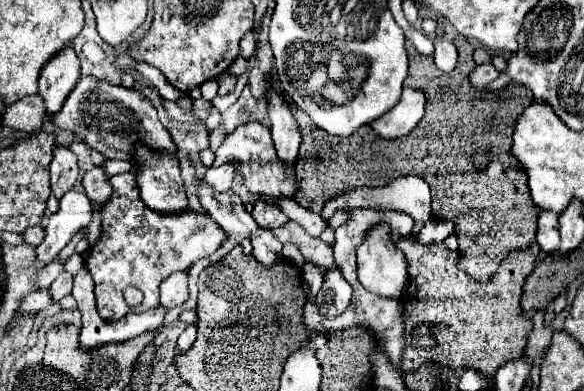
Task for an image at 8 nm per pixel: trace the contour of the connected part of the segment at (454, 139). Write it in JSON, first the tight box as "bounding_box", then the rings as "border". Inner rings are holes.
{"bounding_box":[296,36,540,282],"border":[[[462,36],[454,38],[454,44],[458,48],[458,64],[452,72],[442,72],[436,68],[432,56],[420,56],[412,44],[406,44],[408,58],[410,58],[410,70],[404,80],[404,86],[420,88],[426,94],[426,114],[422,122],[404,138],[400,140],[382,140],[374,136],[370,126],[358,128],[352,136],[340,138],[322,132],[304,112],[296,114],[302,144],[300,144],[300,158],[304,164],[316,164],[316,212],[320,214],[324,208],[324,202],[328,198],[336,198],[344,194],[346,190],[354,190],[358,186],[386,186],[388,178],[400,178],[400,176],[420,176],[430,184],[432,190],[432,216],[436,220],[452,220],[454,230],[460,244],[460,258],[458,268],[464,270],[470,278],[478,282],[486,282],[494,276],[500,262],[518,248],[526,248],[536,238],[536,218],[540,214],[540,208],[532,202],[528,186],[526,186],[526,174],[520,168],[520,164],[510,156],[510,136],[516,118],[520,112],[532,102],[532,92],[526,86],[510,84],[504,90],[488,92],[488,90],[476,90],[468,82],[470,70],[476,66],[472,60],[474,46],[464,40]],[[432,146],[446,146],[446,154],[436,154],[438,150],[432,150]]]}

